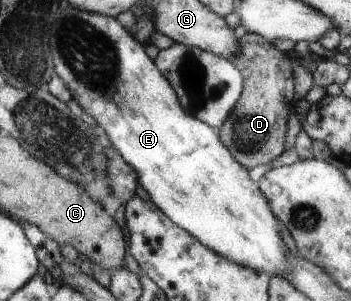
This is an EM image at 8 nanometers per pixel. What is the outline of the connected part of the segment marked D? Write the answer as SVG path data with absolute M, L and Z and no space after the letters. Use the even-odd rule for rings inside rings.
M246 32L242 36L241 49L238 54L234 54L231 61L234 66L241 70L244 75L244 92L236 104L233 113L230 114L225 124L219 127L221 141L232 151L234 158L242 166L254 168L254 166L268 164L276 156L280 156L286 150L286 120L290 114L290 106L294 102L294 72L290 60L286 58L286 53L278 50L273 42L262 38L252 32Z

